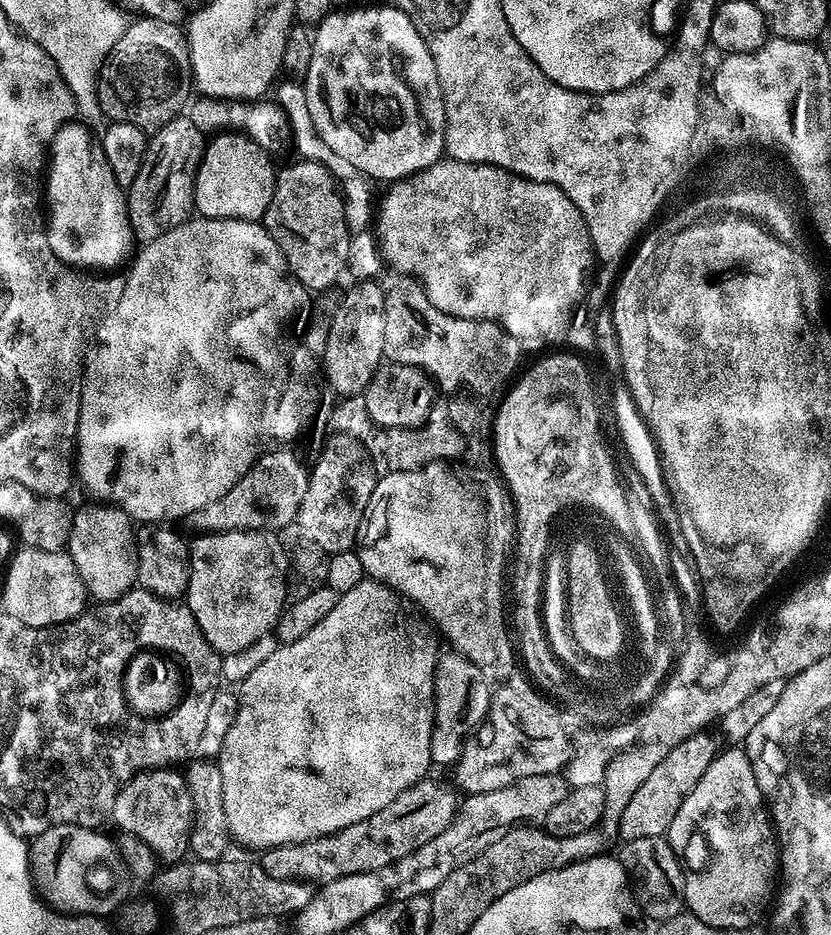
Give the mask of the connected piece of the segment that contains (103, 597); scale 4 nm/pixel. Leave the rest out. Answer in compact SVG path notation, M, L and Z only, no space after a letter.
M88 502L84 509L73 511L72 529L68 539L66 549L68 557L78 566L78 574L86 586L89 597L96 602L111 602L120 596L126 595L128 591L137 583L136 571L138 562L136 561L136 549L138 547L138 532L135 532L134 521L131 516L127 516L122 509L103 502Z

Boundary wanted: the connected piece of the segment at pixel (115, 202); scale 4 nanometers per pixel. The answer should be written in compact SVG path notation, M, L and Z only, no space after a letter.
M69 122L52 139L46 160L48 245L63 264L77 270L116 270L133 251L128 201L125 189L117 183L106 162L104 151L87 131L91 132L83 123Z

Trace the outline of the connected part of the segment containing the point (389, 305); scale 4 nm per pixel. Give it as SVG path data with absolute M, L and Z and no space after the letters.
M397 275L395 279L392 285L387 285L384 294L386 306L385 361L423 368L438 385L439 391L450 392L449 394L456 394L461 390L476 390L472 388L492 388L495 384L502 383L504 376L517 371L516 363L520 360L522 344L516 337L511 336L500 325L493 324L490 320L467 320L438 310L438 306L434 306L434 302L426 298L424 288L415 276Z

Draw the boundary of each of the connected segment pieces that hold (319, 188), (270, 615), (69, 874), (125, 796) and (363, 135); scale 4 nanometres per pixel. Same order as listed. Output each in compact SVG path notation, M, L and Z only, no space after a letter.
M301 159L297 163L290 164L284 169L281 167L277 171L274 194L270 198L270 206L262 223L270 238L274 238L278 250L282 250L294 278L298 278L298 282L302 282L302 286L307 288L309 293L316 294L326 291L340 275L345 275L353 235L347 230L345 197L330 170L318 161Z
M210 532L197 535L193 540L196 541L191 541L188 553L188 591L186 593L186 603L189 610L194 614L194 622L198 622L198 630L202 630L206 642L210 642L210 646L214 646L214 650L218 650L221 656L224 657L240 650L245 650L245 648L257 642L258 638L271 633L275 629L278 618L284 613L287 601L287 554L283 552L276 532Z
M77 824L54 826L31 841L28 849L30 879L49 908L74 916L104 918L124 900L126 867L117 845L103 836L103 831Z
M156 768L152 772L137 772L118 794L110 820L124 831L122 833L145 843L156 860L165 865L178 864L189 855L192 803L184 777L179 771Z
M381 6L381 8L356 8L353 12L329 12L326 19L314 28L314 54L310 58L310 70L303 77L302 85L306 94L307 109L310 110L311 121L314 130L317 131L322 142L326 142L330 149L339 157L347 161L360 171L362 175L372 182L395 182L403 180L406 176L412 176L415 172L431 164L445 155L444 151L444 99L438 82L438 70L434 70L434 58L414 22L402 10Z

